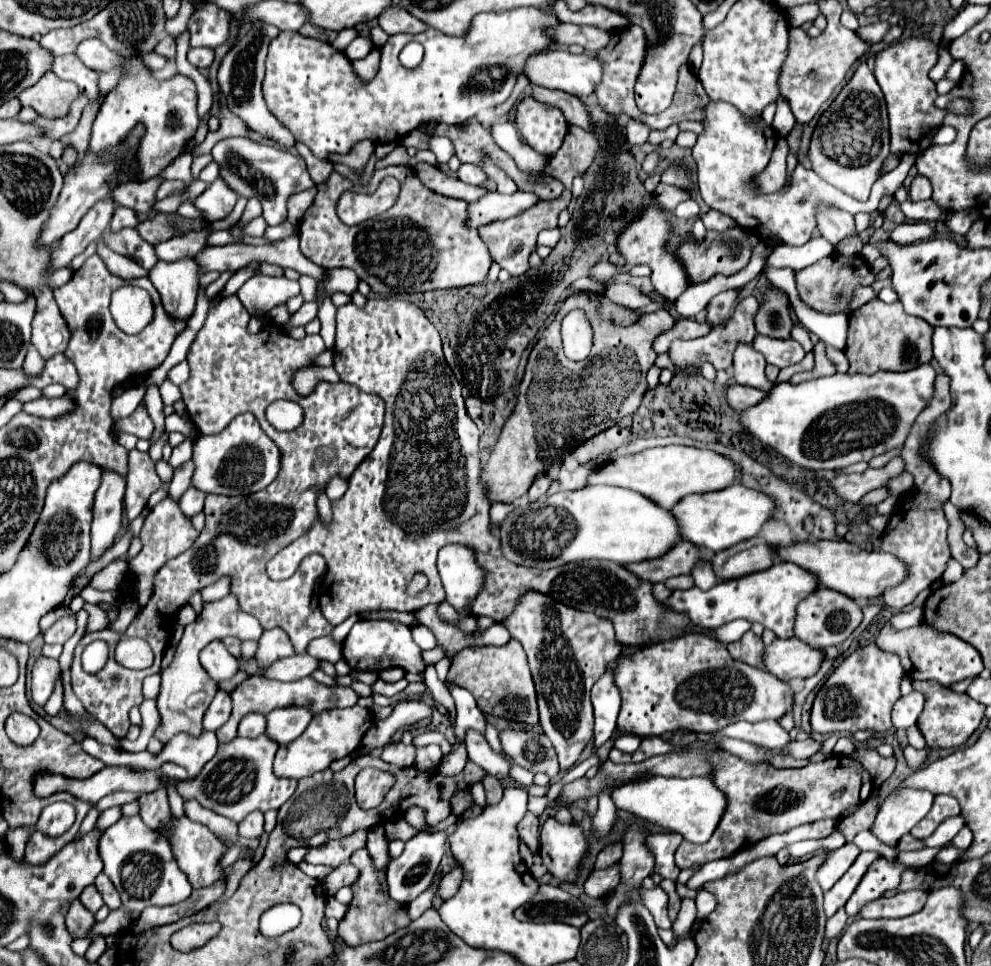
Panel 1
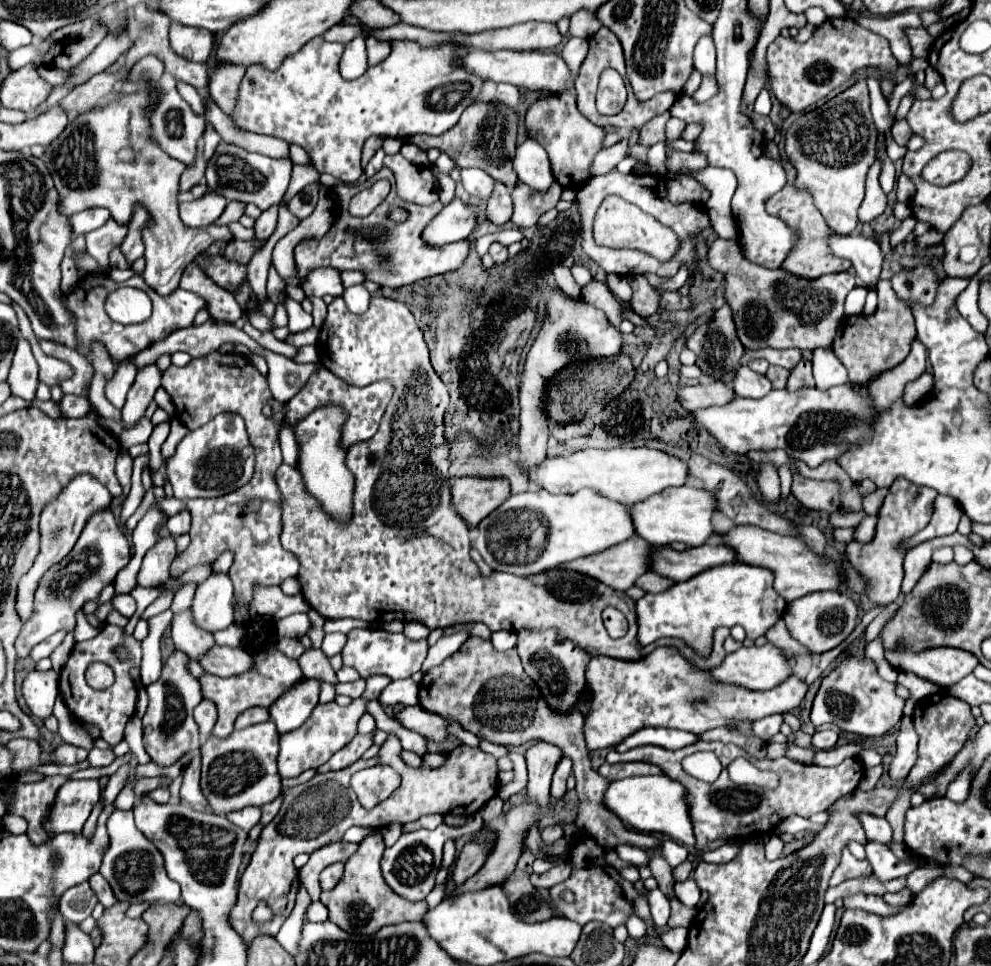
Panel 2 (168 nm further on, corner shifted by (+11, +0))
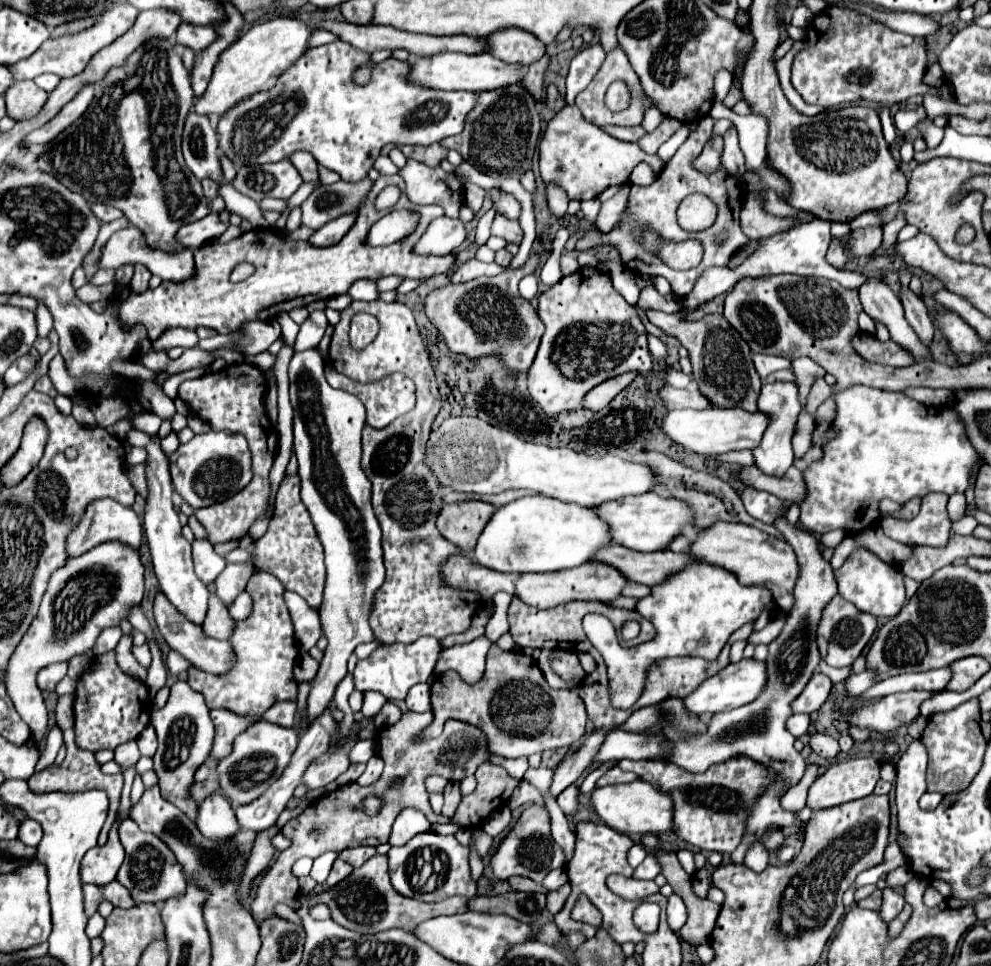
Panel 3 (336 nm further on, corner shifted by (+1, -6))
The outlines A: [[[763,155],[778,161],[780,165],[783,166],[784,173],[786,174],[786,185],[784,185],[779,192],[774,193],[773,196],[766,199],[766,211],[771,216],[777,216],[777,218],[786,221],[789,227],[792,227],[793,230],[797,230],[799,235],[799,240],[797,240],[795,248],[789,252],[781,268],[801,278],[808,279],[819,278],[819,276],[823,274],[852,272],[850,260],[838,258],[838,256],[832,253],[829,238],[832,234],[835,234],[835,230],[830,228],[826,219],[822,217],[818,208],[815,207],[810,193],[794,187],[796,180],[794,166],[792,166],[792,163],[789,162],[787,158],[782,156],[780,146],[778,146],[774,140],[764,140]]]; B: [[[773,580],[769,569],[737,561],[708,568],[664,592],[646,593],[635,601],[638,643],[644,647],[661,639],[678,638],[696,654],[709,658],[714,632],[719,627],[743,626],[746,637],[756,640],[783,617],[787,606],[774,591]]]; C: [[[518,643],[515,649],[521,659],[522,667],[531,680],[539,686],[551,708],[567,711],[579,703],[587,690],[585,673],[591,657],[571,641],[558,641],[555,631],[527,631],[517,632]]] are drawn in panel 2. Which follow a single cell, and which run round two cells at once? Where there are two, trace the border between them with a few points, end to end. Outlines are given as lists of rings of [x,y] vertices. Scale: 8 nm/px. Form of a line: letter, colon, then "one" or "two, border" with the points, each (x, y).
A: one
B: one
C: one

